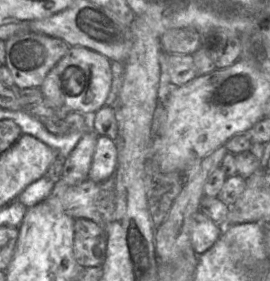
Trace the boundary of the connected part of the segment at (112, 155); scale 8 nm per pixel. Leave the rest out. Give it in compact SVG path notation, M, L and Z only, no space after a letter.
M98 136L88 178L104 181L114 175L117 166L117 143L107 136Z

